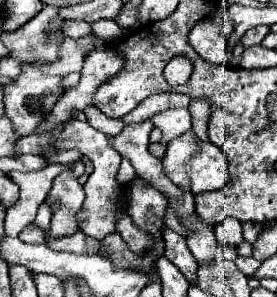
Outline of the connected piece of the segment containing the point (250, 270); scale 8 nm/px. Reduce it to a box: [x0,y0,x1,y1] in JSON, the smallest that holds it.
[235,256,261,277]

